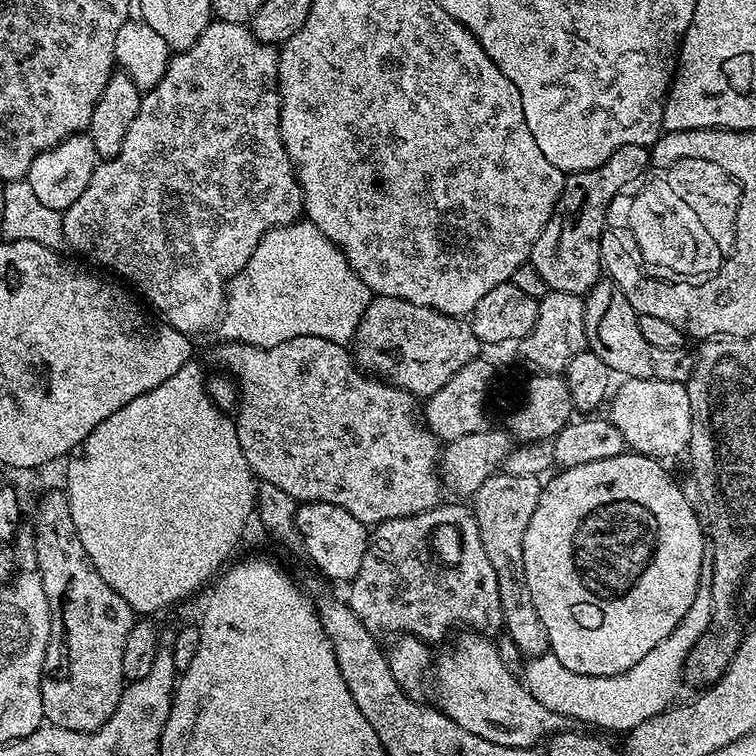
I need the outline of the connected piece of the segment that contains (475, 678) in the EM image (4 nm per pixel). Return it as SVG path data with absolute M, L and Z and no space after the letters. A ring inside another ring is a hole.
M464 630L447 645L449 648L441 656L439 653L435 657L434 676L436 672L437 684L437 702L435 701L435 703L438 705L439 711L445 712L454 722L458 722L458 726L462 726L462 730L470 730L470 734L478 734L478 738L486 738L486 742L494 742L498 746L536 748L539 740L540 743L547 741L553 732L569 731L568 717L546 710L546 706L542 706L542 702L538 702L534 698L534 694L530 694L524 687L518 679L517 673L515 676L514 673L508 672L499 650L488 640L491 639L487 635Z

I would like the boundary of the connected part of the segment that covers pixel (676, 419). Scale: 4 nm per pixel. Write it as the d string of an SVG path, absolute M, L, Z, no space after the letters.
M625 379L620 389L611 393L610 419L622 432L625 445L642 456L665 458L687 453L690 442L690 394L684 384L657 380Z

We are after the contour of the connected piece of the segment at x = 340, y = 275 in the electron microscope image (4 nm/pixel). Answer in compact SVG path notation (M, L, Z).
M304 218L264 233L254 254L250 254L250 262L246 262L246 266L229 280L222 313L223 335L255 348L278 346L278 342L290 342L290 338L303 336L326 338L335 344L347 345L355 337L358 322L362 322L362 314L372 298L373 293L368 291L362 278L354 274L342 250L338 250L318 226Z

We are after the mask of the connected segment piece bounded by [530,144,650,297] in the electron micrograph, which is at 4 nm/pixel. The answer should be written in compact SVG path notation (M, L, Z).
M627 144L610 154L602 166L565 175L562 194L542 234L538 234L530 257L534 270L538 270L548 289L583 297L601 279L600 235L606 230L604 219L608 216L608 207L612 199L631 180L638 179L640 171L649 164L650 152L645 145Z

